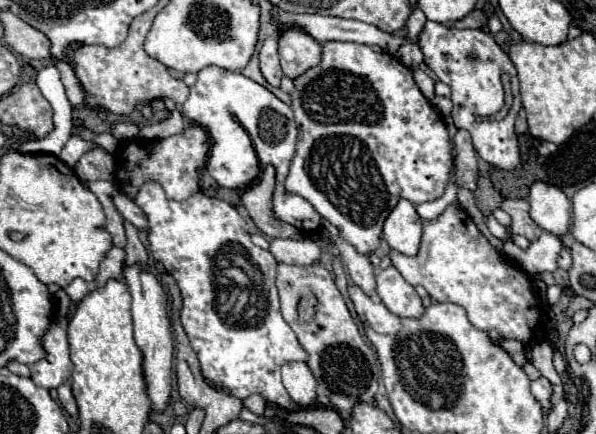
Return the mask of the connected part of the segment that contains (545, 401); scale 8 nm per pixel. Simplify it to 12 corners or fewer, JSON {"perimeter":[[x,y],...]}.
{"perimeter":[[545,377],[531,383],[531,393],[549,411],[551,385]]}

